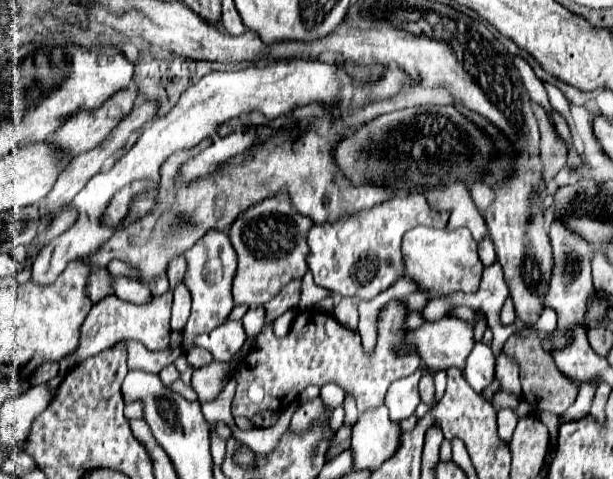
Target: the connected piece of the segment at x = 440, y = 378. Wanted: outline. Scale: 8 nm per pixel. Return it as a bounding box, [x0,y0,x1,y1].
[434,370,447,402]

